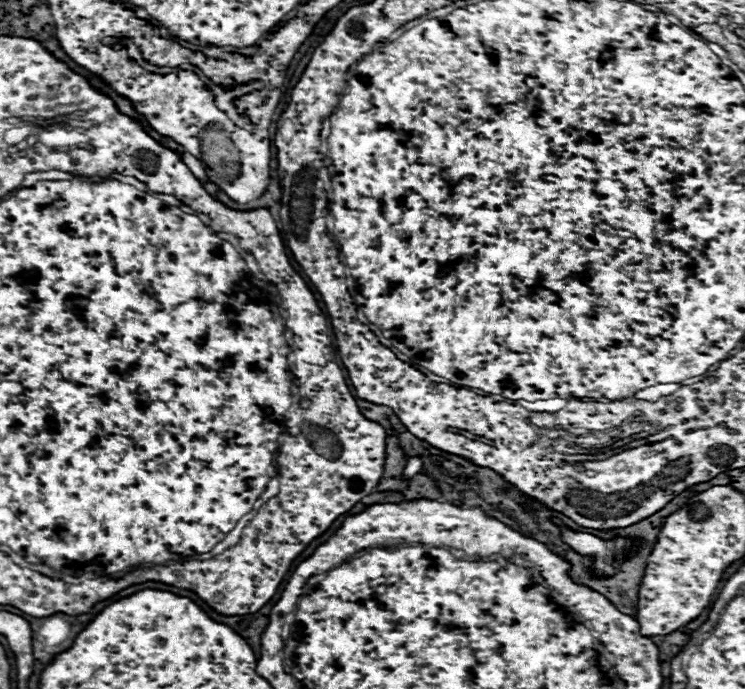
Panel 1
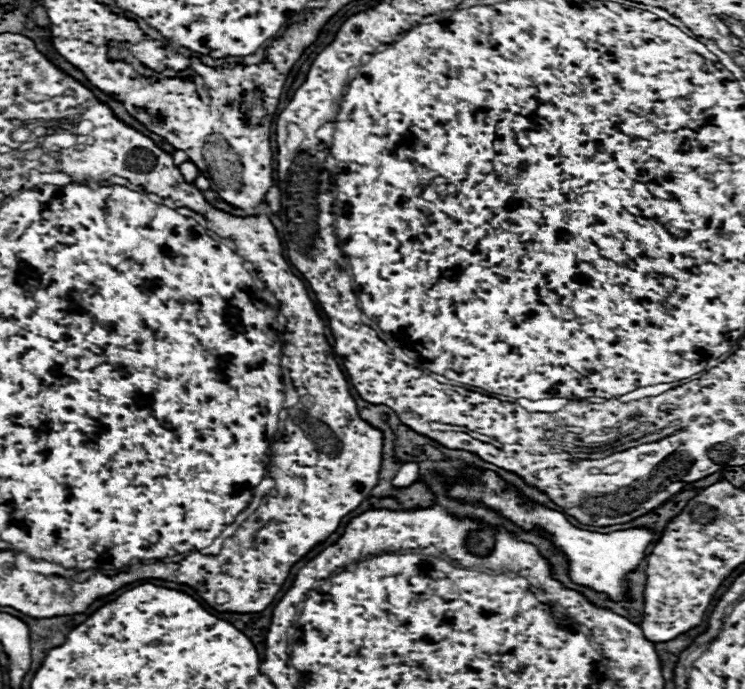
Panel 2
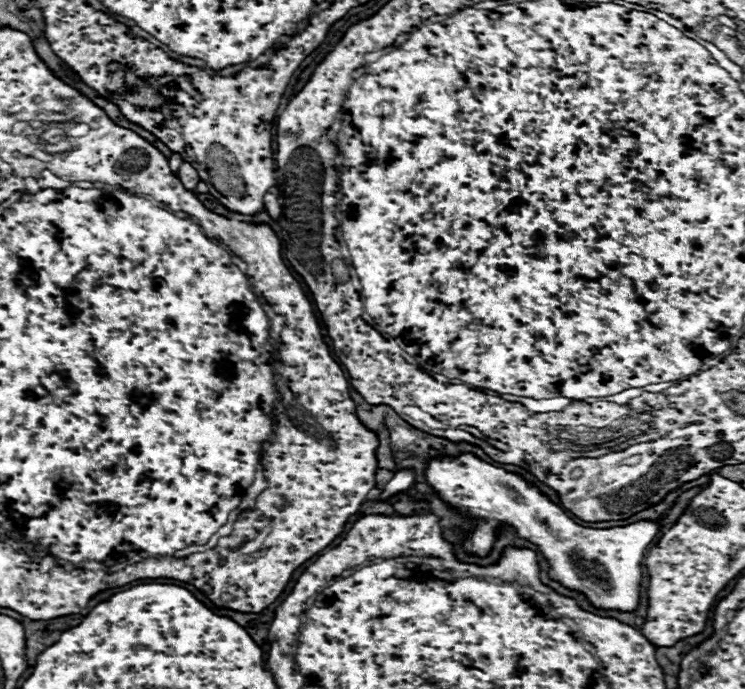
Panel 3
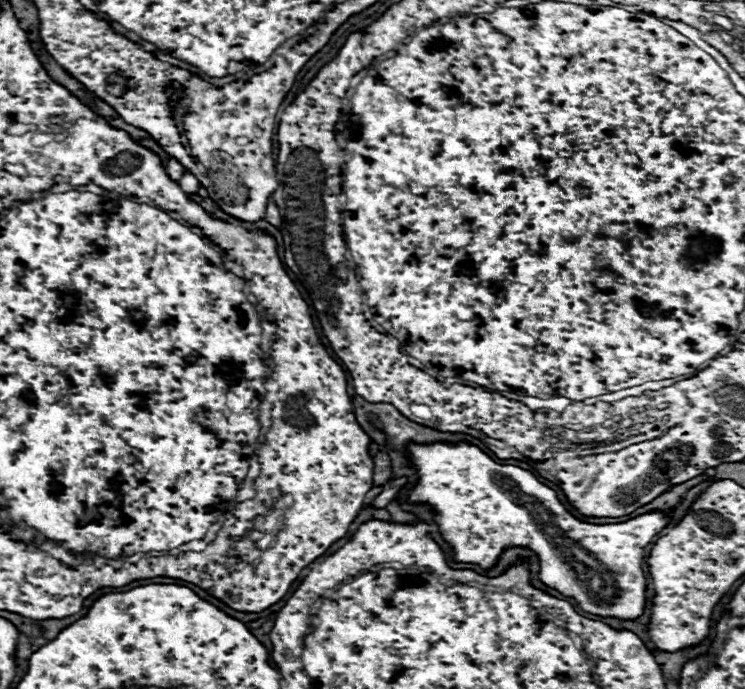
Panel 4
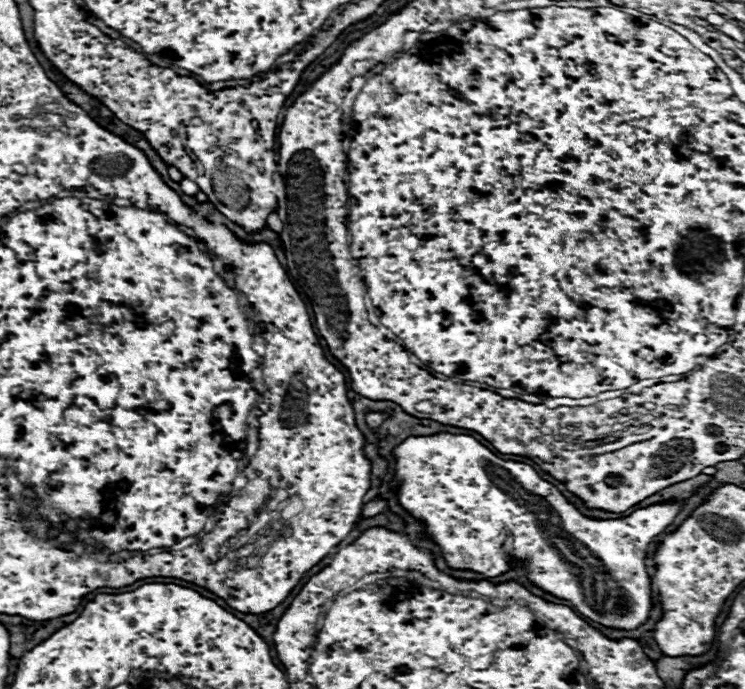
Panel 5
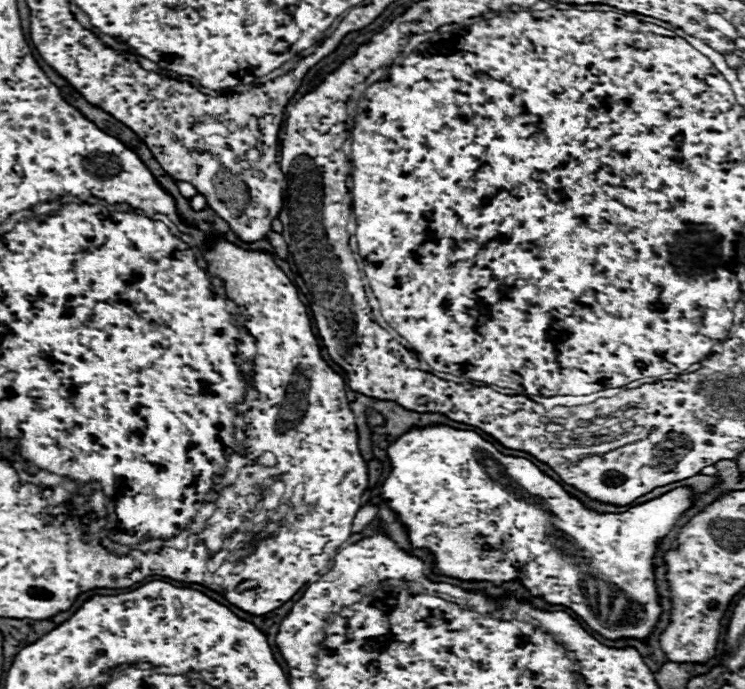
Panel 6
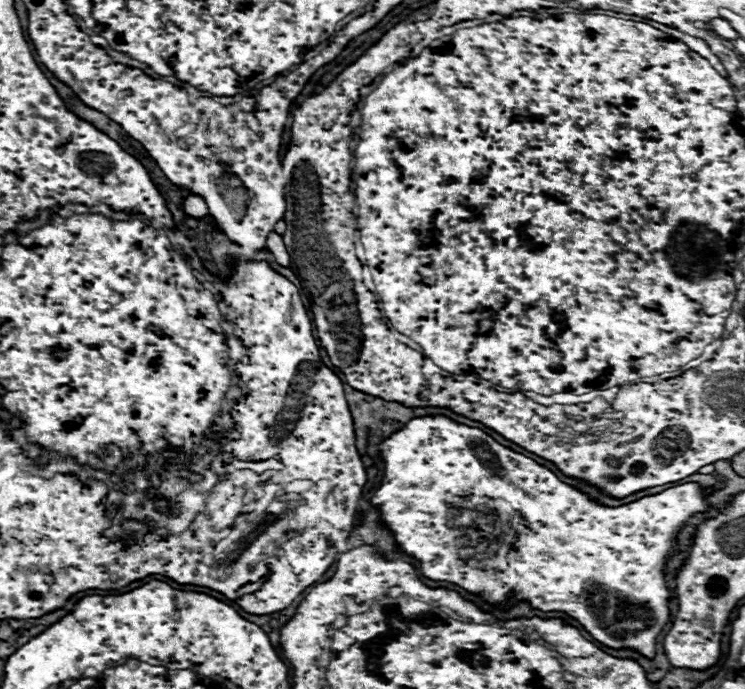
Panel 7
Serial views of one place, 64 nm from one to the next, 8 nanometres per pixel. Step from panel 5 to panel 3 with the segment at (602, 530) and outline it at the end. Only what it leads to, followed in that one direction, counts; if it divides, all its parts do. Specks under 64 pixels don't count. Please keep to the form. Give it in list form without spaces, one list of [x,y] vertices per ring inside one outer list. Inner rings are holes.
[[[462,454],[458,458],[444,456],[444,458],[430,460],[430,464],[426,468],[426,480],[442,496],[444,502],[448,502],[450,506],[462,510],[466,516],[472,516],[480,522],[478,528],[474,532],[470,532],[466,542],[464,542],[466,552],[472,552],[476,556],[486,556],[490,552],[492,544],[494,544],[496,526],[500,522],[506,522],[512,528],[516,528],[516,534],[520,538],[526,538],[540,548],[540,552],[550,562],[550,578],[558,580],[566,588],[576,588],[576,590],[584,592],[586,598],[596,608],[618,608],[618,610],[630,612],[638,606],[638,584],[640,584],[640,576],[642,576],[642,564],[640,562],[644,558],[646,546],[658,534],[660,526],[656,522],[634,522],[630,526],[608,528],[608,530],[588,530],[588,528],[584,528],[584,532],[582,532],[582,528],[572,518],[568,518],[566,512],[560,506],[556,506],[544,494],[540,494],[536,486],[530,486],[518,474],[510,474],[502,468],[496,468],[488,462],[482,462],[474,454]]]

